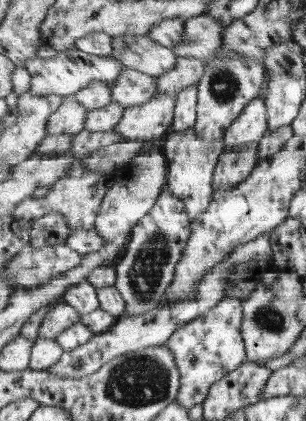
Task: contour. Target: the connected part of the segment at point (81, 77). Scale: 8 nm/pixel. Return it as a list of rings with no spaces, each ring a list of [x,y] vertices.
[[[77,46],[59,52],[50,58],[40,58],[37,55],[31,58],[25,66],[32,75],[31,93],[38,96],[50,96],[56,94],[62,97],[74,96],[80,90],[90,86],[95,81],[107,82],[112,85],[126,68],[121,60],[116,57],[101,57],[88,54]]]

